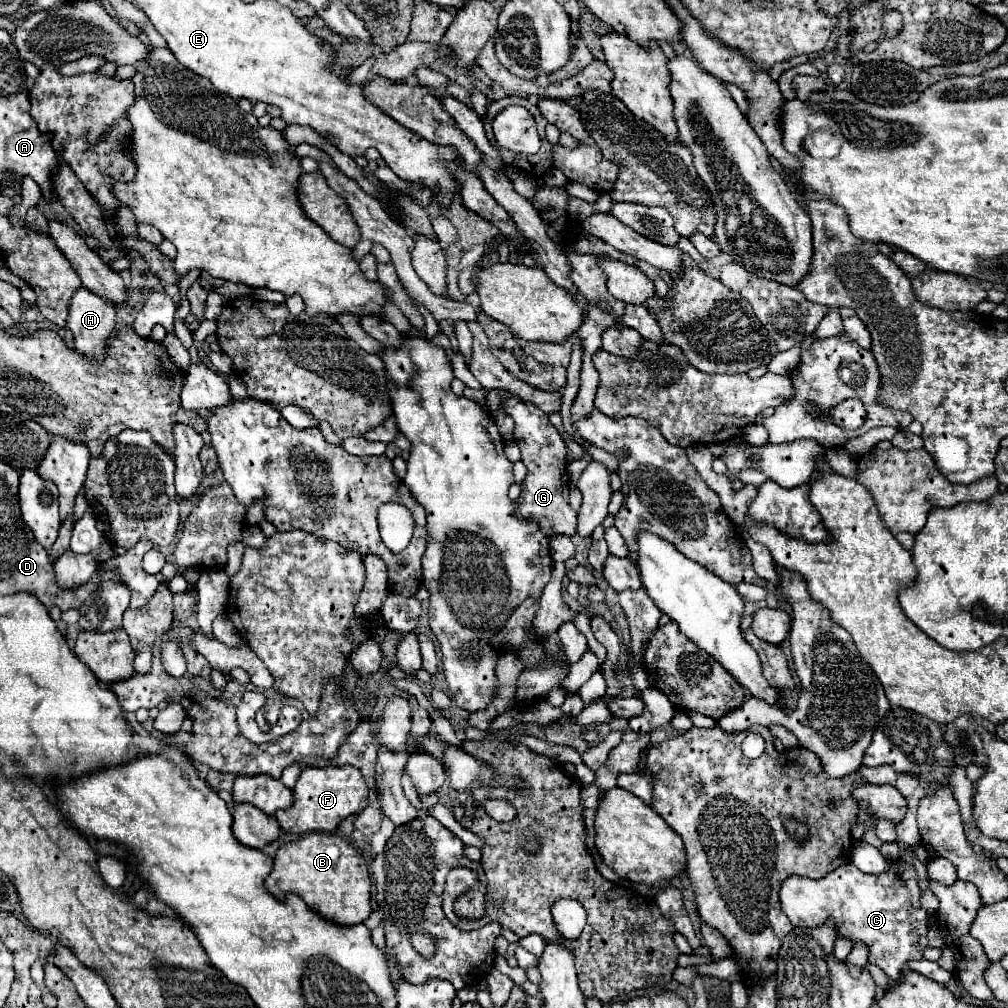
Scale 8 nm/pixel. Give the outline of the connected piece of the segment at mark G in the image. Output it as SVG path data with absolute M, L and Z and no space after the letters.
M502 390L502 410L514 420L514 438L522 452L522 462L528 468L526 480L522 482L522 494L516 500L518 516L522 518L534 518L542 526L542 530L548 536L576 534L576 512L568 504L568 474L566 474L566 444L562 442L558 430L550 426L548 414L534 408L530 402L520 400L516 394Z

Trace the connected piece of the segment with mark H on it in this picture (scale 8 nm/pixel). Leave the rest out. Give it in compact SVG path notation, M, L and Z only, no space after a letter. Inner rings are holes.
M78 288L72 296L68 330L74 334L74 350L88 360L102 362L106 340L116 326L116 306Z

